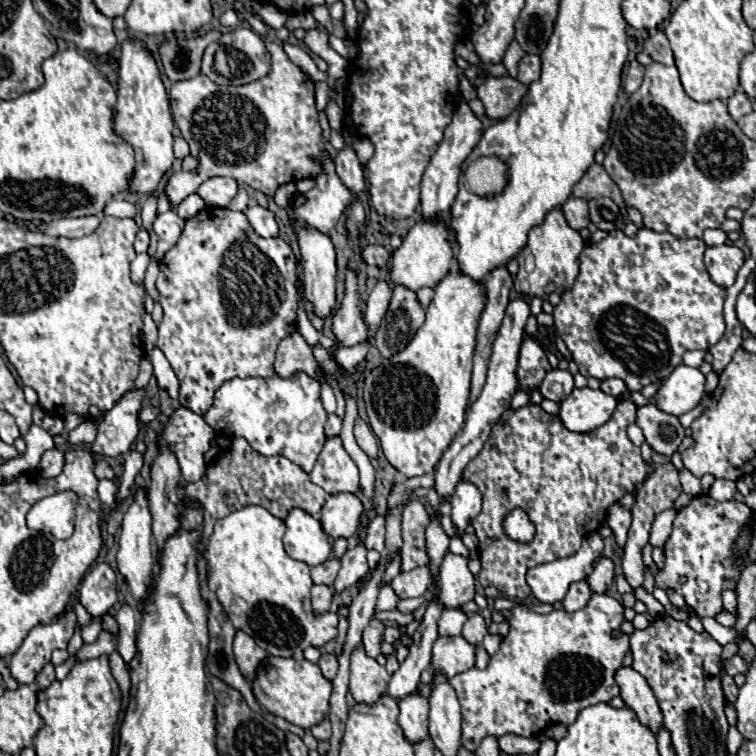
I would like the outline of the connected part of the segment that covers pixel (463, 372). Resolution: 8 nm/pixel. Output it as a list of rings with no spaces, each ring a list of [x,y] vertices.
[[[449,272],[443,282],[435,288],[435,296],[427,308],[427,320],[417,330],[415,338],[409,346],[395,354],[395,358],[383,360],[379,368],[373,368],[365,376],[363,400],[367,404],[369,424],[379,436],[379,444],[383,448],[385,458],[391,462],[407,478],[423,476],[435,470],[443,450],[451,444],[457,432],[463,428],[465,410],[469,404],[469,382],[473,370],[473,354],[475,354],[475,332],[479,324],[479,314],[483,310],[483,284],[471,282],[471,278]]]

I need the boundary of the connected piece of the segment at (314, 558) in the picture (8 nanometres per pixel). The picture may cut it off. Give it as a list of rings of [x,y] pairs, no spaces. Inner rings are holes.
[[[291,510],[285,518],[287,532],[283,536],[285,552],[305,562],[307,566],[319,566],[331,558],[331,540],[323,534],[321,522],[303,510]]]

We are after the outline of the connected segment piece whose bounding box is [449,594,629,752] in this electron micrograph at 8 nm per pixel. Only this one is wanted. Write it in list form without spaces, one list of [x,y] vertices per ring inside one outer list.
[[[593,594],[585,608],[567,614],[553,610],[551,614],[535,614],[525,606],[513,608],[509,620],[509,634],[501,640],[501,648],[491,656],[485,670],[471,668],[449,680],[463,714],[463,746],[473,752],[485,736],[517,734],[525,738],[537,738],[551,724],[573,724],[577,714],[593,704],[611,702],[619,696],[615,672],[621,668],[621,660],[629,650],[629,638],[613,638],[611,632],[623,622],[623,606],[607,594]]]

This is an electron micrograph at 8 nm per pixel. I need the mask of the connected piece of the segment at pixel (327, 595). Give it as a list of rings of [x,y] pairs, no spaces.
[[[313,586],[311,588],[311,606],[315,614],[325,614],[331,606],[333,590],[329,586]]]

